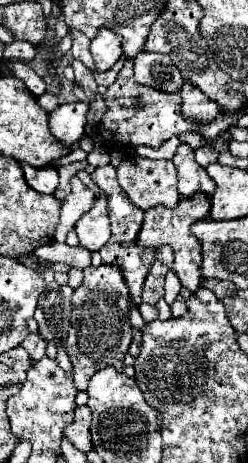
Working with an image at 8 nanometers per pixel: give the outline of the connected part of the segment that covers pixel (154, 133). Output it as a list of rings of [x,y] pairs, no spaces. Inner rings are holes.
[[[132,61],[124,63],[124,69],[118,73],[118,79],[108,87],[104,99],[106,99],[108,107],[110,107],[110,111],[100,121],[98,133],[100,133],[102,143],[106,143],[106,145],[114,143],[116,147],[122,147],[122,145],[130,145],[132,143],[132,145],[148,145],[148,147],[158,149],[164,141],[168,141],[174,135],[180,135],[180,133],[200,133],[200,125],[204,125],[198,119],[186,119],[182,115],[180,93],[164,93],[164,91],[158,91],[158,89],[152,89],[152,87],[136,83],[134,81],[134,71],[132,71]]]

